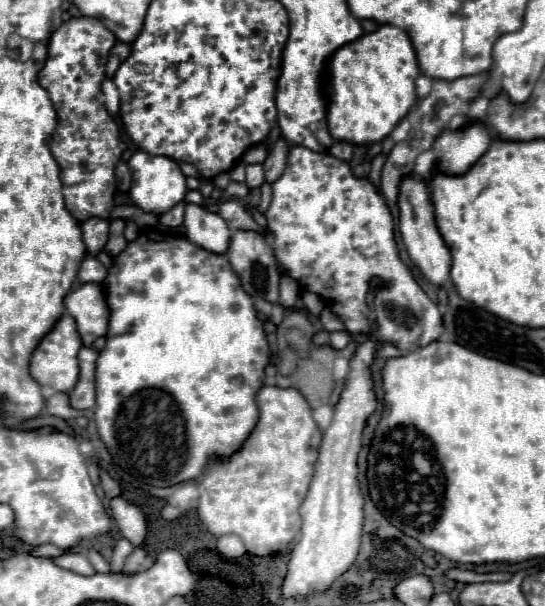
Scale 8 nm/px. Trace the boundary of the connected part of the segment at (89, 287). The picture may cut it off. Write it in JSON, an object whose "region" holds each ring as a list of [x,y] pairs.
{"region":[[[83,284],[75,288],[65,296],[63,304],[77,322],[83,346],[91,346],[99,336],[105,336],[109,310],[105,306],[101,284]]]}

